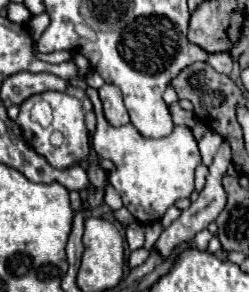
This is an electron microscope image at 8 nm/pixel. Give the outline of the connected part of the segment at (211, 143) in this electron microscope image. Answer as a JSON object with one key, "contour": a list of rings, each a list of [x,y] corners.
{"contour":[[[208,131],[204,135],[204,139],[198,143],[200,153],[202,153],[202,163],[206,167],[210,167],[210,163],[212,163],[212,159],[214,159],[214,155],[216,155],[216,151],[218,151],[220,145],[222,145],[222,137],[216,131]]]}

